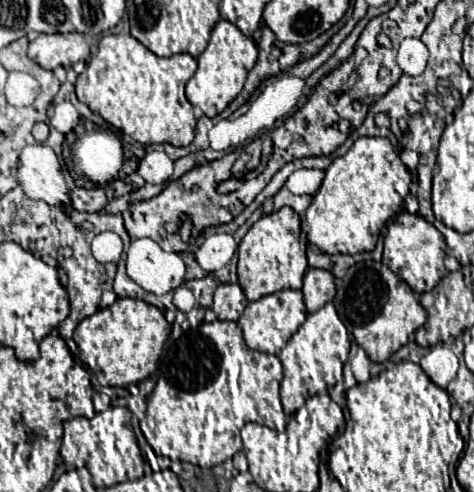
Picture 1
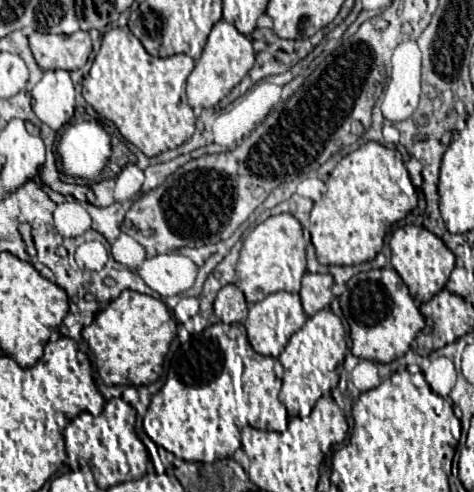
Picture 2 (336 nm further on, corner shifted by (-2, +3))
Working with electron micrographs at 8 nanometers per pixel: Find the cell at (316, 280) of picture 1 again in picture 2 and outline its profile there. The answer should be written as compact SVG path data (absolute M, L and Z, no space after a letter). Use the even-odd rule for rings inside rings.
M310 272L304 274L300 298L302 298L304 312L308 316L332 304L332 300L336 298L332 292L332 286L334 286L334 278L330 274L310 274Z

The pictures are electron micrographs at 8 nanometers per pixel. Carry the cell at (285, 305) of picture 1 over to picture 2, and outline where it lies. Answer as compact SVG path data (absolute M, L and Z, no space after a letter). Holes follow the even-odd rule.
M274 292L270 296L266 296L262 302L256 302L256 304L250 306L250 314L248 314L244 326L246 326L246 332L248 332L248 342L258 354L278 358L280 352L284 350L288 338L298 328L302 328L304 322L306 322L306 314L302 310L300 296L290 294L290 292Z

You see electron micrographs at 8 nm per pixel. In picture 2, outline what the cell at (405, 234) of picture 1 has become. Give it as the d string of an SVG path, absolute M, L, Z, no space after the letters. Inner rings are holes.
M400 226L394 230L389 246L392 253L391 264L402 276L416 304L430 300L434 294L438 294L446 286L450 272L454 270L454 254L446 248L446 244L436 234L432 234L430 230L422 226Z

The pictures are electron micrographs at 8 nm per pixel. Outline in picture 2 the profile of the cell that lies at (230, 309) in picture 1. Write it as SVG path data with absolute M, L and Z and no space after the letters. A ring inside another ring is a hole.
M234 284L222 286L216 300L214 300L214 314L224 324L244 322L248 316L248 302L246 302L242 290Z

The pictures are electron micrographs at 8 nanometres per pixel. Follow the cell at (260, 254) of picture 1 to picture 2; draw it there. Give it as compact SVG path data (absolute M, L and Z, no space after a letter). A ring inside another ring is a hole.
M292 214L270 216L268 220L258 224L246 236L240 250L240 260L236 264L236 276L240 280L242 292L246 292L248 304L260 302L268 294L280 290L298 292L304 272L306 272L306 244L302 236L302 226Z

